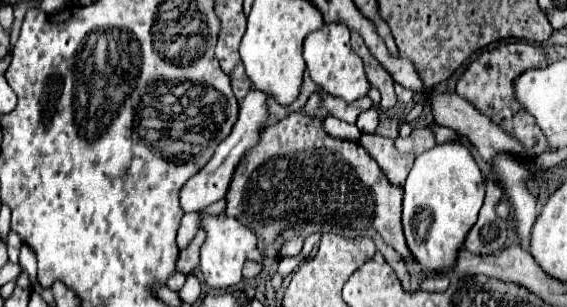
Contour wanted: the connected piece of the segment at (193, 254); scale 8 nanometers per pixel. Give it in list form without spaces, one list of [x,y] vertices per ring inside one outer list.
[[[199,229],[197,236],[193,238],[193,242],[189,244],[189,248],[185,248],[179,256],[179,268],[183,272],[191,272],[199,265],[200,247],[203,240],[206,239],[206,232],[204,229]]]

